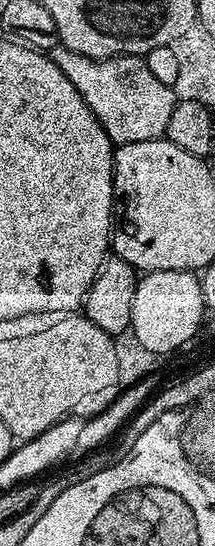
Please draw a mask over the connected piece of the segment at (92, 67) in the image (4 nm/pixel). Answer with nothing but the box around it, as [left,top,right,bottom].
[48,45,176,143]

